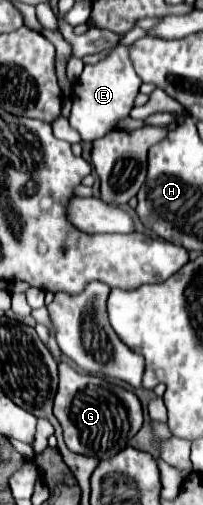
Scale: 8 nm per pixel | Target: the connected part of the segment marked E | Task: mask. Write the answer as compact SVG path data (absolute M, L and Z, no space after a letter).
M118 45L102 61L94 65L86 65L82 75L76 79L72 89L70 125L80 133L82 141L92 143L94 139L104 137L106 133L114 131L118 119L130 115L130 109L134 107L134 97L138 95L140 85L142 85L142 79L136 75L130 63L130 47Z

